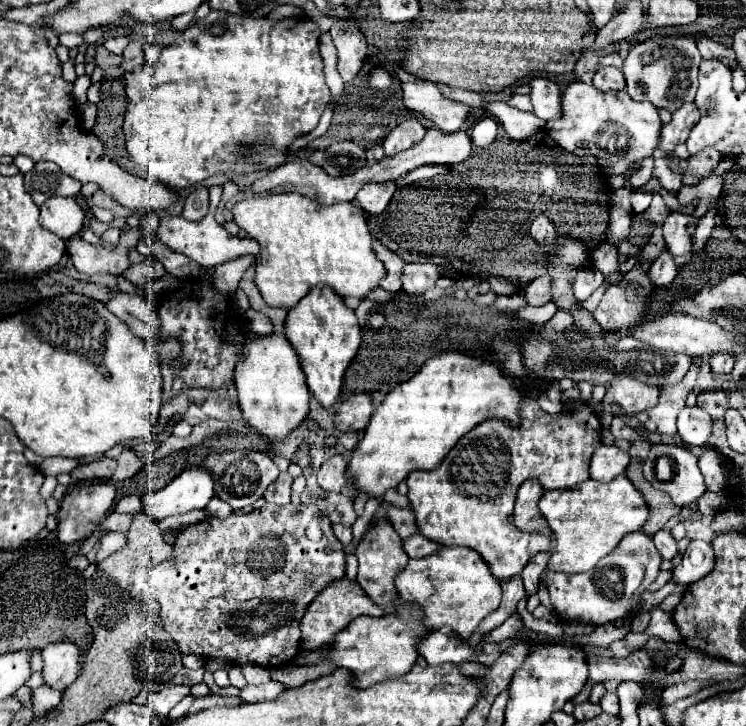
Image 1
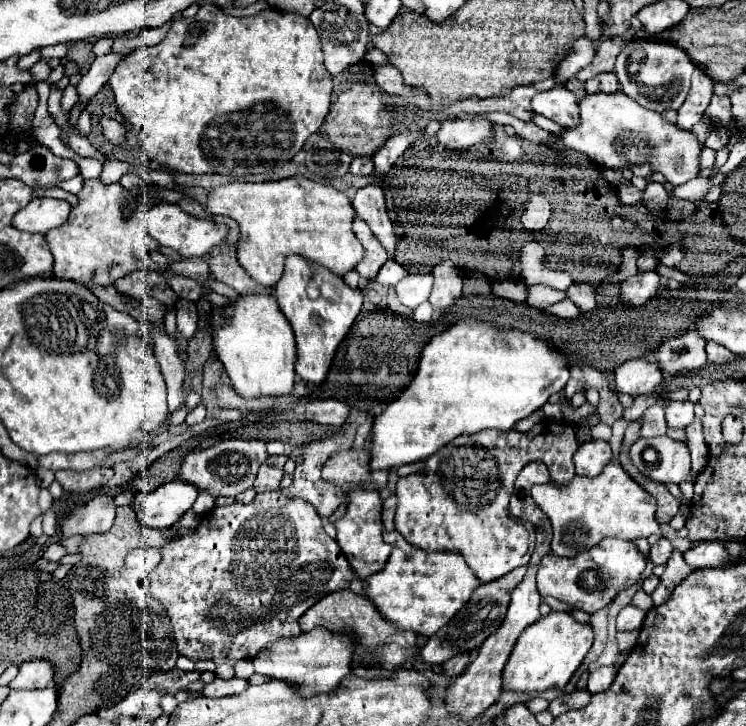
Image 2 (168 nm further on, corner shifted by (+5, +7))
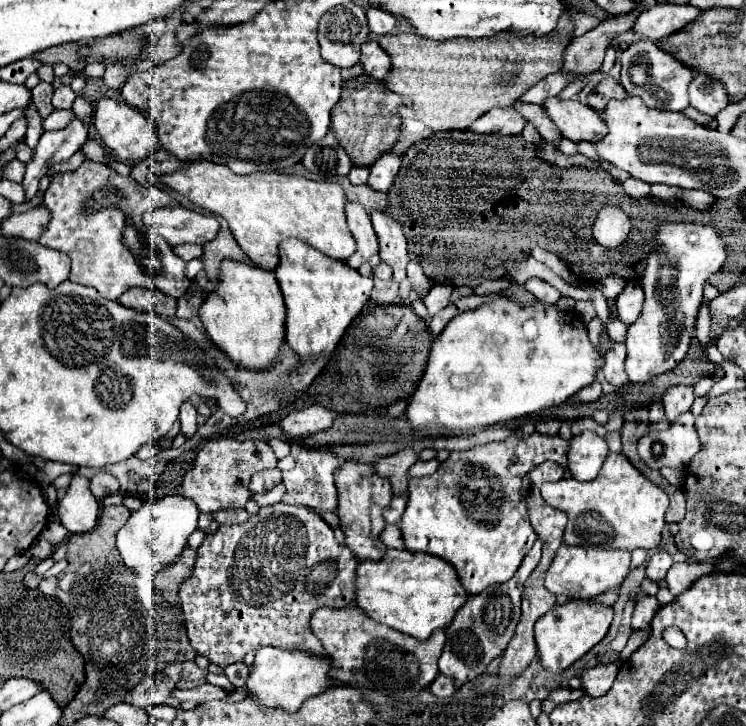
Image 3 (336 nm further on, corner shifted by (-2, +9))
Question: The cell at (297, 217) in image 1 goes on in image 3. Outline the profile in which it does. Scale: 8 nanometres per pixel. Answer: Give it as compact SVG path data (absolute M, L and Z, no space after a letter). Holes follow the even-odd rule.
M206 159L192 161L188 167L160 175L160 181L172 191L188 197L194 205L224 217L240 249L260 269L276 269L280 261L278 243L286 237L302 239L324 255L340 261L348 259L356 251L354 237L350 235L344 217L346 195L338 183L318 183L302 175L262 171L250 175L236 175L228 167L216 165Z

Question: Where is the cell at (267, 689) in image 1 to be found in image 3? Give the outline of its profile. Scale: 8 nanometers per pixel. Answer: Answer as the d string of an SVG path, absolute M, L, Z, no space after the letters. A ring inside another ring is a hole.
M205 683L193 689L176 689L173 692L173 696L176 697L180 703L192 701L196 704L205 703L211 700L223 700L229 695L230 693L220 687L212 687L212 684L209 683Z

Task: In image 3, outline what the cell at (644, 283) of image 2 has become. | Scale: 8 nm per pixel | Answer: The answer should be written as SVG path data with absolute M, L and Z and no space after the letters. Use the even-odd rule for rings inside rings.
M628 283L622 293L616 297L616 317L624 323L624 325L632 325L644 305L644 291L638 283Z

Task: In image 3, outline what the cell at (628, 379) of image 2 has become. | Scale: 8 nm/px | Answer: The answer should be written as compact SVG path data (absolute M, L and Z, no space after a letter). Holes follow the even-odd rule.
M662 223L656 227L654 239L658 251L648 255L648 267L640 281L644 289L644 307L638 321L626 331L626 373L632 383L644 383L662 375L684 359L696 335L696 317L704 303L704 285L726 261L726 243L710 225Z

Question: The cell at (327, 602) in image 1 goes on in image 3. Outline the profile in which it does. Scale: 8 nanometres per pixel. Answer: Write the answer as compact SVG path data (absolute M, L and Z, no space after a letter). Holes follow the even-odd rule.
M358 607L318 609L312 617L312 631L320 637L324 649L332 659L332 679L384 693L386 697L396 701L408 701L416 697L436 679L436 661L446 643L444 631L434 631L430 639L418 641L396 629L372 621Z

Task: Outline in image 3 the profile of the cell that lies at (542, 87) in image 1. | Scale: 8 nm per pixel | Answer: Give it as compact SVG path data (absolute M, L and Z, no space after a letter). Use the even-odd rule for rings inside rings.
M550 97L544 103L544 109L548 117L556 123L556 127L562 131L562 135L574 143L594 143L598 139L604 139L604 133L608 133L602 117L580 101L560 101L558 97Z

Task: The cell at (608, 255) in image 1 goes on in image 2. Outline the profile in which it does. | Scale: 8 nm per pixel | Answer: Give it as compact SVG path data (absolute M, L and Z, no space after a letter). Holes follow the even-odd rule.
M573 283L571 287L567 289L567 295L569 295L571 300L581 309L581 315L595 309L595 305L597 305L597 299L595 299L597 293L593 285Z

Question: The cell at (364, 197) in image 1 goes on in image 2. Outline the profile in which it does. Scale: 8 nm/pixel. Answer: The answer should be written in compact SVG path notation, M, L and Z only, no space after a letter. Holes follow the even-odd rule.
M381 185L361 187L353 199L353 209L357 211L357 217L361 217L371 227L371 231L377 235L377 239L387 249L389 257L393 257L395 233L393 233L391 219L387 217L383 187Z

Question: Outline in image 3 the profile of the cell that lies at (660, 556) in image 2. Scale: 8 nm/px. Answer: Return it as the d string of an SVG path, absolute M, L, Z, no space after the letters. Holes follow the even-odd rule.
M658 547L652 553L652 559L646 565L646 577L654 583L660 583L660 581L666 579L666 573L668 573L670 565L672 565L672 557L662 547Z

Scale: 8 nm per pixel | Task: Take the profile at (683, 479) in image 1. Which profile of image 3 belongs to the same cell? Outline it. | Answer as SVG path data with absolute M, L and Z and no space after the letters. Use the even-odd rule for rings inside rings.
M690 411L680 415L680 419L670 421L666 431L650 431L638 441L640 459L652 469L684 469L700 451L700 447L702 443L694 427L694 415ZM654 443L662 443L662 453L658 457L652 453Z

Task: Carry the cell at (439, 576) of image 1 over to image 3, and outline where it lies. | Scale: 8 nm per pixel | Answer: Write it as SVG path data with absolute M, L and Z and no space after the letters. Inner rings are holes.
M388 549L384 559L380 561L360 561L356 567L356 605L376 623L388 625L396 631L412 635L416 639L428 639L432 631L446 629L458 609L468 601L468 593L458 583L458 575L452 565L444 563L444 559L424 553L410 553L410 551L396 551Z

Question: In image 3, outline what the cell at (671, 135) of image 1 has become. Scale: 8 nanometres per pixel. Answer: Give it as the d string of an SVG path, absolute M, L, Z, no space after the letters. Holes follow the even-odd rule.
M698 73L694 77L688 91L690 91L690 105L710 117L718 115L730 103L724 85L718 79L708 77L704 73Z

